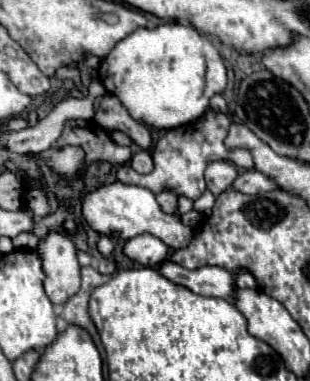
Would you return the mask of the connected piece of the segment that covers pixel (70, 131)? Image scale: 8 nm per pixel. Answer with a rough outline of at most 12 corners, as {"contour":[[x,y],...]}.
{"contour":[[71,119],[55,143],[77,145],[85,163],[123,165],[131,149],[117,145],[93,119]]}

